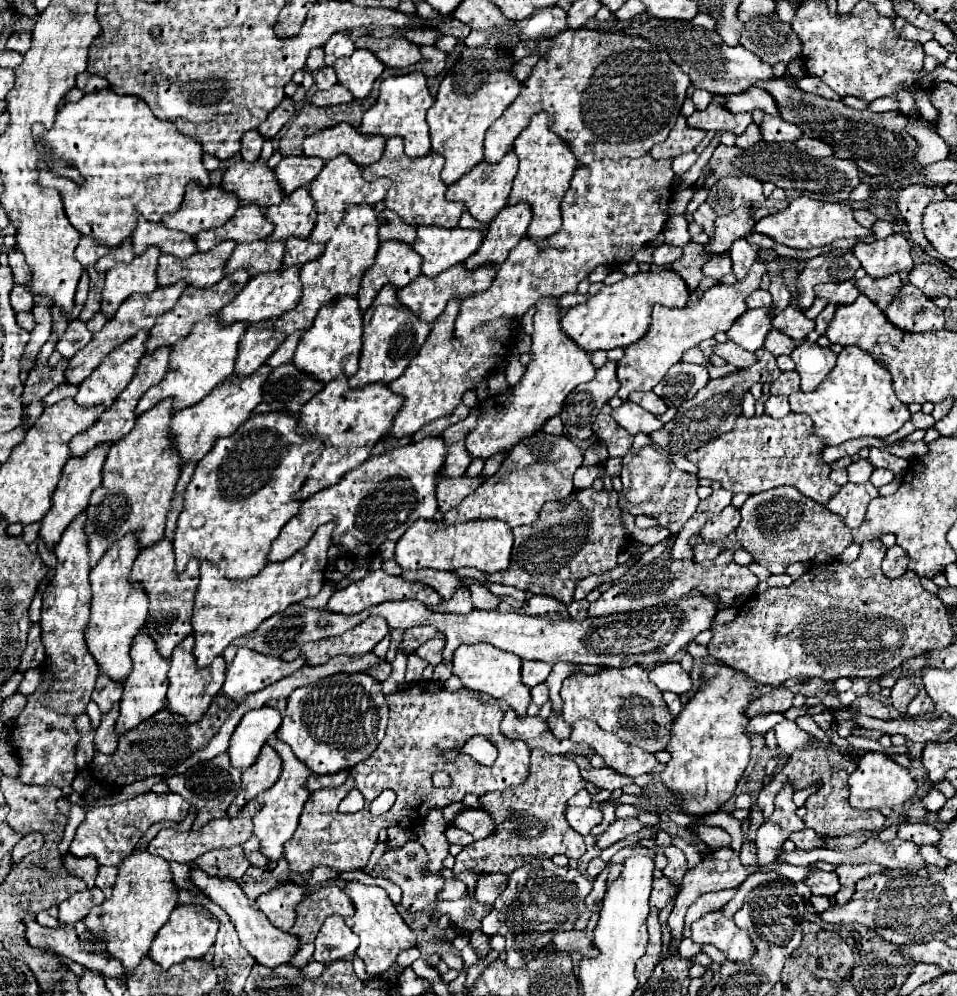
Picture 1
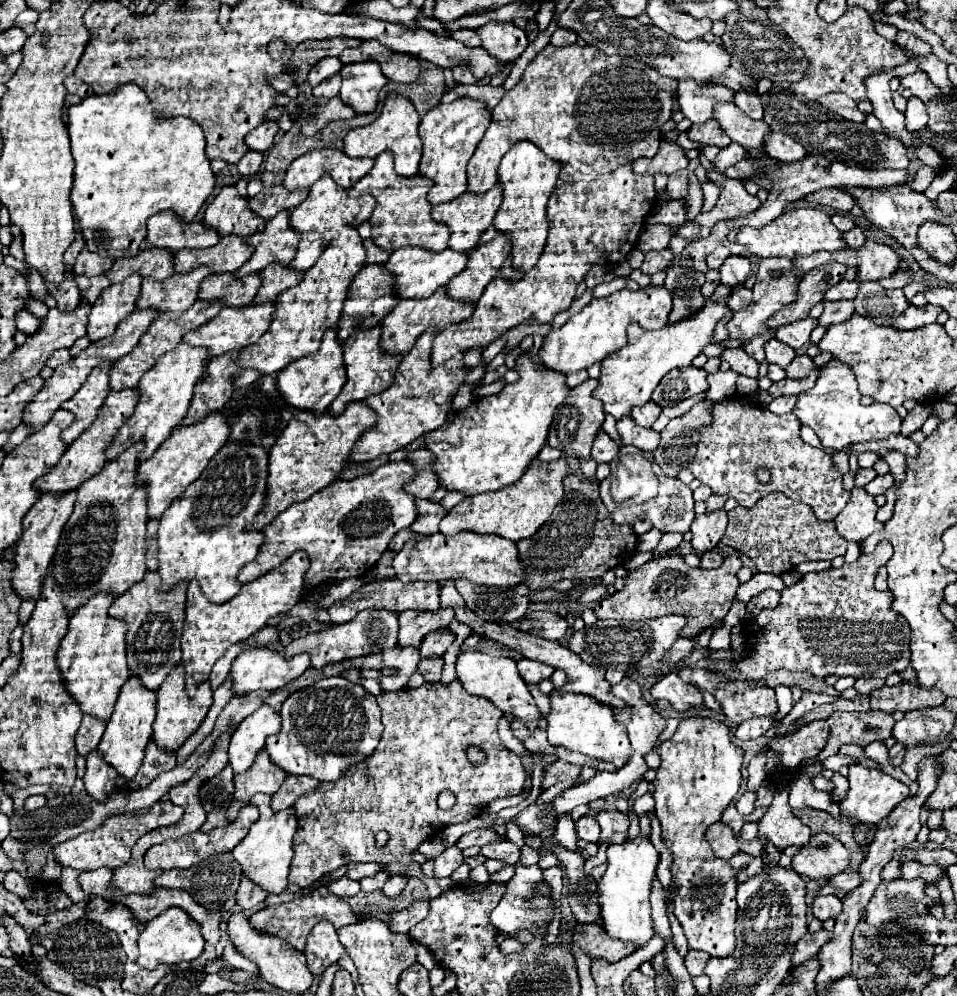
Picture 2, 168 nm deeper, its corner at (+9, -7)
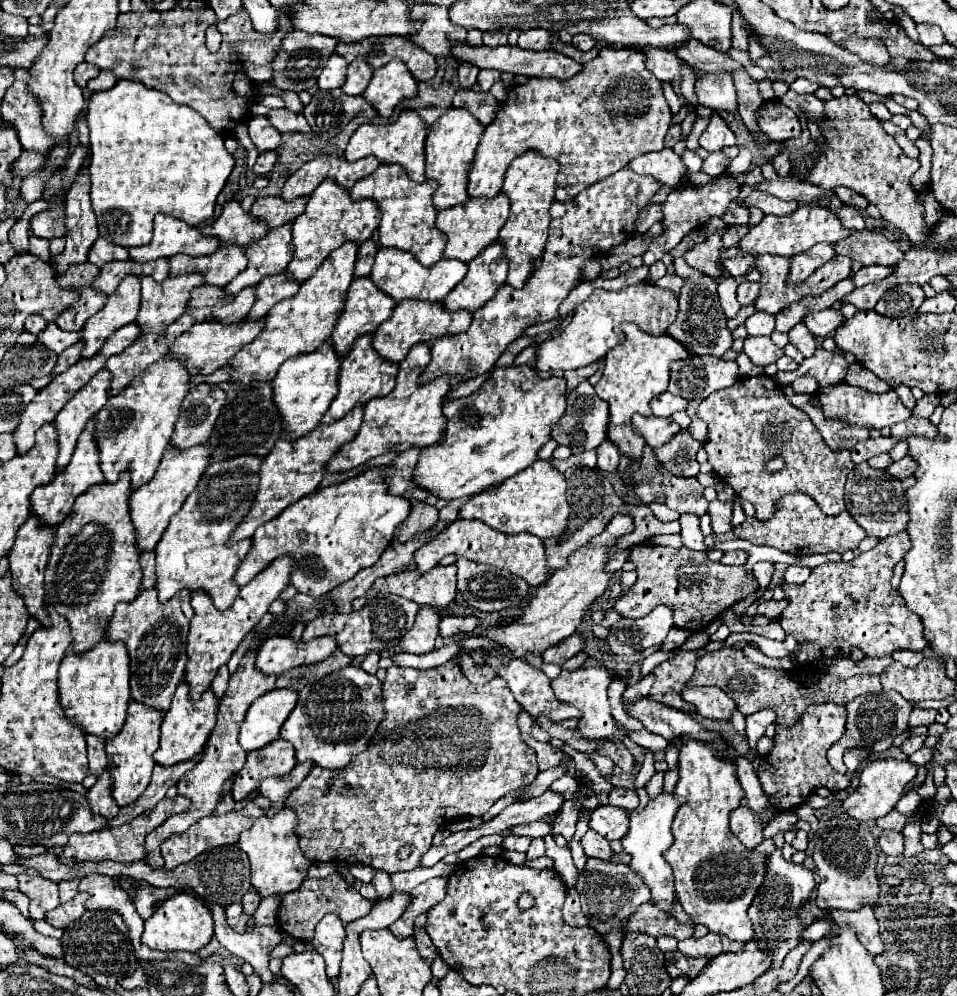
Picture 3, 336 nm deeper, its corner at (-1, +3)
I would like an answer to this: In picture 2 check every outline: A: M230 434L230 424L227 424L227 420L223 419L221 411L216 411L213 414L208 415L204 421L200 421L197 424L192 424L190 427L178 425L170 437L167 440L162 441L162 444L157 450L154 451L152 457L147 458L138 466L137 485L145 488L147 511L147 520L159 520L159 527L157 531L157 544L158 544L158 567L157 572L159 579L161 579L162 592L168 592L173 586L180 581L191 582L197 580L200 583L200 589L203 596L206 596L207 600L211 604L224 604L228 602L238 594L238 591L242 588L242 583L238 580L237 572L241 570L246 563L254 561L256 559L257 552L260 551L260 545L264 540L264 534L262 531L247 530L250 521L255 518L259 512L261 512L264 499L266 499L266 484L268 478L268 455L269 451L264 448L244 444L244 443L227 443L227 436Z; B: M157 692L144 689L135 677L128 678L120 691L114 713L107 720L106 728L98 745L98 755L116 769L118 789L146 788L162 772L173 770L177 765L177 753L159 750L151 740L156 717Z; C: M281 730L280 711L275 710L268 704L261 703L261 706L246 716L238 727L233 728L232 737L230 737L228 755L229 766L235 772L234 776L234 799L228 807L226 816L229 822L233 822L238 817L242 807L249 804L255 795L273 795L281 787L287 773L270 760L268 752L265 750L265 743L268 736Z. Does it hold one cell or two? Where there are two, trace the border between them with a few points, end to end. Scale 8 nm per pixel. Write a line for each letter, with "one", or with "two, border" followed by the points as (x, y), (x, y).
A: two, border (227, 443), (212, 457), (198, 477), (163, 512), (159, 521)
B: two, border (150, 739), (134, 778), (128, 782), (119, 776)
C: two, border (264, 749), (255, 756), (251, 764), (244, 771), (235, 773)

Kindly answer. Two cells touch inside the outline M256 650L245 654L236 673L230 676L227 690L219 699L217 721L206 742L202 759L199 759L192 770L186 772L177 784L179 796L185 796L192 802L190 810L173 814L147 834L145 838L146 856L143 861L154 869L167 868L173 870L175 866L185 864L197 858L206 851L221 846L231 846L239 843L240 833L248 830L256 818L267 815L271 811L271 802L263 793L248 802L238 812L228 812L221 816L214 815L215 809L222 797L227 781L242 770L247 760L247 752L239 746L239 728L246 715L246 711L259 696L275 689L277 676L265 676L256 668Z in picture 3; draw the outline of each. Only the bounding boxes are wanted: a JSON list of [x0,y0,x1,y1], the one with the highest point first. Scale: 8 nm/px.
[[143,650,277,869],[160,793,271,870]]

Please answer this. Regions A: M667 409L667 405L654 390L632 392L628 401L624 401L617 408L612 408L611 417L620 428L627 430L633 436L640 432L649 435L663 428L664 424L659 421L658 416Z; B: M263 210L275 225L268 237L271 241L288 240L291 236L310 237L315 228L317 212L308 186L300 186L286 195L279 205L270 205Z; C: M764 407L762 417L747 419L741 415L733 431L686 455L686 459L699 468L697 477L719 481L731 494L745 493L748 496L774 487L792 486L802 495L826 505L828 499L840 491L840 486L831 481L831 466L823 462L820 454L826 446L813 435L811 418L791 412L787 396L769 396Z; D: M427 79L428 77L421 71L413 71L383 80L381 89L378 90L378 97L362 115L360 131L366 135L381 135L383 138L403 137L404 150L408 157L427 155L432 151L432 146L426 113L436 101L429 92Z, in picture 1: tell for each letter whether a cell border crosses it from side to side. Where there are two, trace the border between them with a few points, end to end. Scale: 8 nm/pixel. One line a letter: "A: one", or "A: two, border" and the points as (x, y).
A: two, border (628, 400), (634, 401), (648, 412), (657, 416)
B: one
C: two, border (790, 412), (778, 419), (772, 419), (764, 413)
D: one

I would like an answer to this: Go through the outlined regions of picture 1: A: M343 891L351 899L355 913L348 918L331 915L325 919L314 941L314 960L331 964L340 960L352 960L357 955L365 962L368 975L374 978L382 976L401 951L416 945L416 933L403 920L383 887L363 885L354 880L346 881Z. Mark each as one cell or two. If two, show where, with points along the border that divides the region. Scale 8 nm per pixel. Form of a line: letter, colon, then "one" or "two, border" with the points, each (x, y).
A: two, border (346, 918), (345, 923), (359, 940), (356, 946), (356, 954)

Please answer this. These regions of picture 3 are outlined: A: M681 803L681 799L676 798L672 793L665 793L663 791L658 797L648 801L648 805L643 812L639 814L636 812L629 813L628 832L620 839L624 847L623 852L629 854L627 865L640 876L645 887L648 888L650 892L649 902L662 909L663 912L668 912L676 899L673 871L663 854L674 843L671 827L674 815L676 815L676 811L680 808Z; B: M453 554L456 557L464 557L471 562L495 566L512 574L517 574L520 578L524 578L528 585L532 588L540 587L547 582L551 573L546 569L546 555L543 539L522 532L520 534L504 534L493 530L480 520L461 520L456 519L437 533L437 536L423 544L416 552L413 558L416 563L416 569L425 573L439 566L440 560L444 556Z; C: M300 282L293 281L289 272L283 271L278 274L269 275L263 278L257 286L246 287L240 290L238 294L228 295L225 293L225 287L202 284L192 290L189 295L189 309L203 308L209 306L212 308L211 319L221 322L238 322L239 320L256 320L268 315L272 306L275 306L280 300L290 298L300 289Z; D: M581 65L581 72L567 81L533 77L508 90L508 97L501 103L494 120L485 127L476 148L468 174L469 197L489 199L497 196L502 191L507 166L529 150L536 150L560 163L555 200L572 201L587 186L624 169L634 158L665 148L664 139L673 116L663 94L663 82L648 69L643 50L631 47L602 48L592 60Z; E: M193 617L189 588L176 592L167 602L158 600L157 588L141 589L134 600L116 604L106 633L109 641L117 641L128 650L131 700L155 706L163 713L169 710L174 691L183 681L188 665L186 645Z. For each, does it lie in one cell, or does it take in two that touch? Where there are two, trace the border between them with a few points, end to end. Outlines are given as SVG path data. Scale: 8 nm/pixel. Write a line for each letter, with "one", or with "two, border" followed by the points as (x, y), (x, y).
A: one
B: one
C: two, border (256, 286), (255, 300), (245, 316), (246, 318)
D: one
E: one

